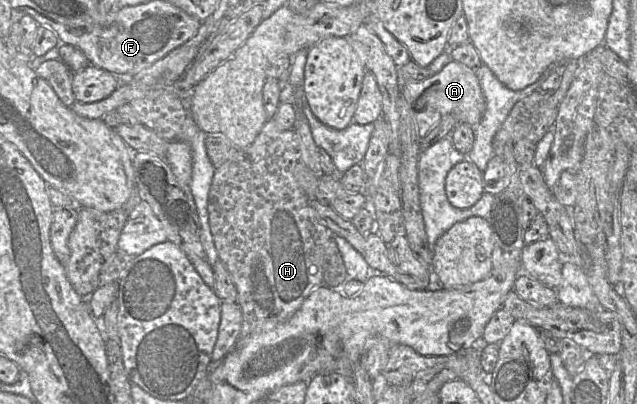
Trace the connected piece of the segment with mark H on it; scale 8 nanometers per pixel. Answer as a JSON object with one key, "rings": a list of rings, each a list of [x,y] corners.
{"rings":[[[268,119],[254,142],[245,149],[239,149],[224,164],[216,169],[208,196],[209,224],[219,259],[228,269],[237,290],[237,303],[242,311],[240,339],[264,329],[272,329],[288,321],[298,312],[304,301],[314,290],[323,286],[324,260],[327,242],[333,237],[317,212],[310,206],[309,199],[298,183],[298,173],[304,171],[305,163],[300,149],[300,137],[294,129],[279,129],[274,119]]]}

